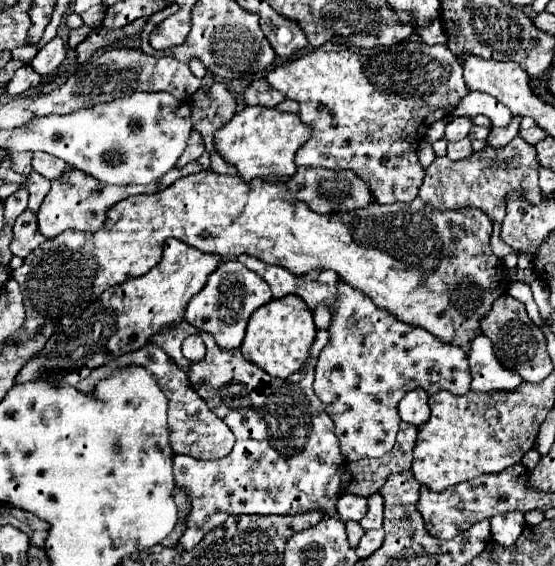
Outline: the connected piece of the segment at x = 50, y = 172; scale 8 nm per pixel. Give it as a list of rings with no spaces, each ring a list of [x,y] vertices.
[[[34,152],[32,168],[34,168],[38,174],[42,174],[44,178],[48,178],[48,180],[54,180],[54,178],[58,178],[64,170],[70,170],[70,166],[68,166],[64,160],[54,158],[54,156],[46,154],[46,152]]]

